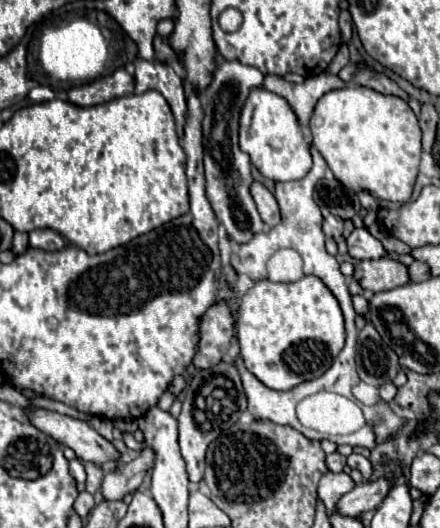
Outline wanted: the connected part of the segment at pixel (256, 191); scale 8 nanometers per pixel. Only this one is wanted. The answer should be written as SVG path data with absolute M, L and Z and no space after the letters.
M260 182L252 184L252 196L254 196L254 202L258 206L258 212L264 220L264 224L274 228L280 222L280 208L278 208L276 198Z

